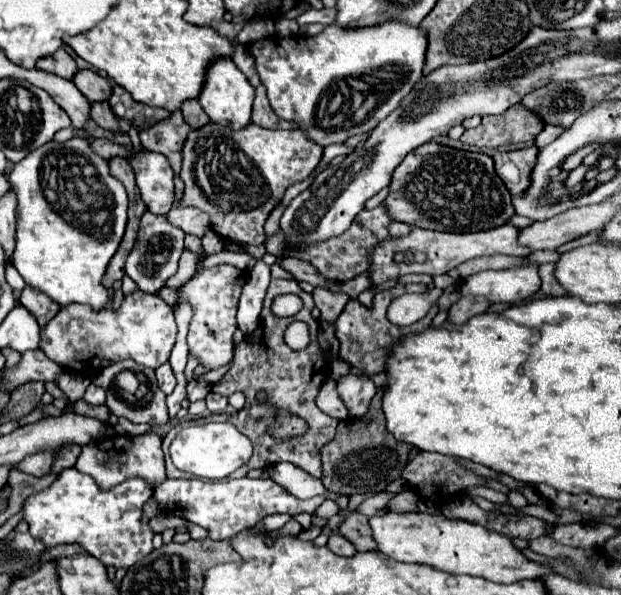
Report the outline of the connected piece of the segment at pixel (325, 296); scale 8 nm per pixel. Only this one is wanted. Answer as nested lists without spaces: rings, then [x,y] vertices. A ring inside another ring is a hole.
[[[315,288],[313,290],[313,298],[315,298],[315,306],[321,310],[321,320],[329,322],[329,324],[335,324],[335,320],[341,314],[341,310],[349,302],[347,294],[331,292],[327,288]]]

